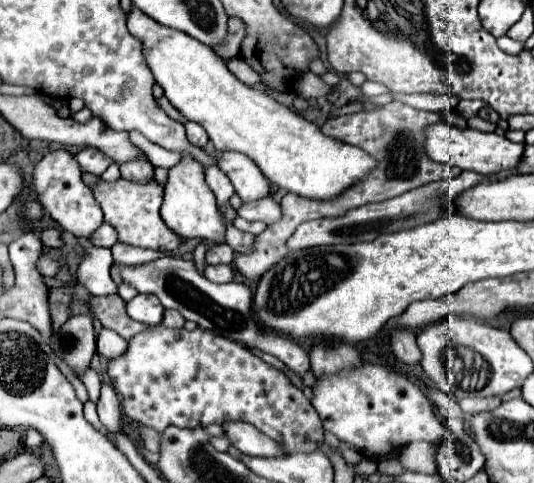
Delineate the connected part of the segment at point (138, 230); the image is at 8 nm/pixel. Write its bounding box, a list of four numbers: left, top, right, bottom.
[93,178,183,252]

